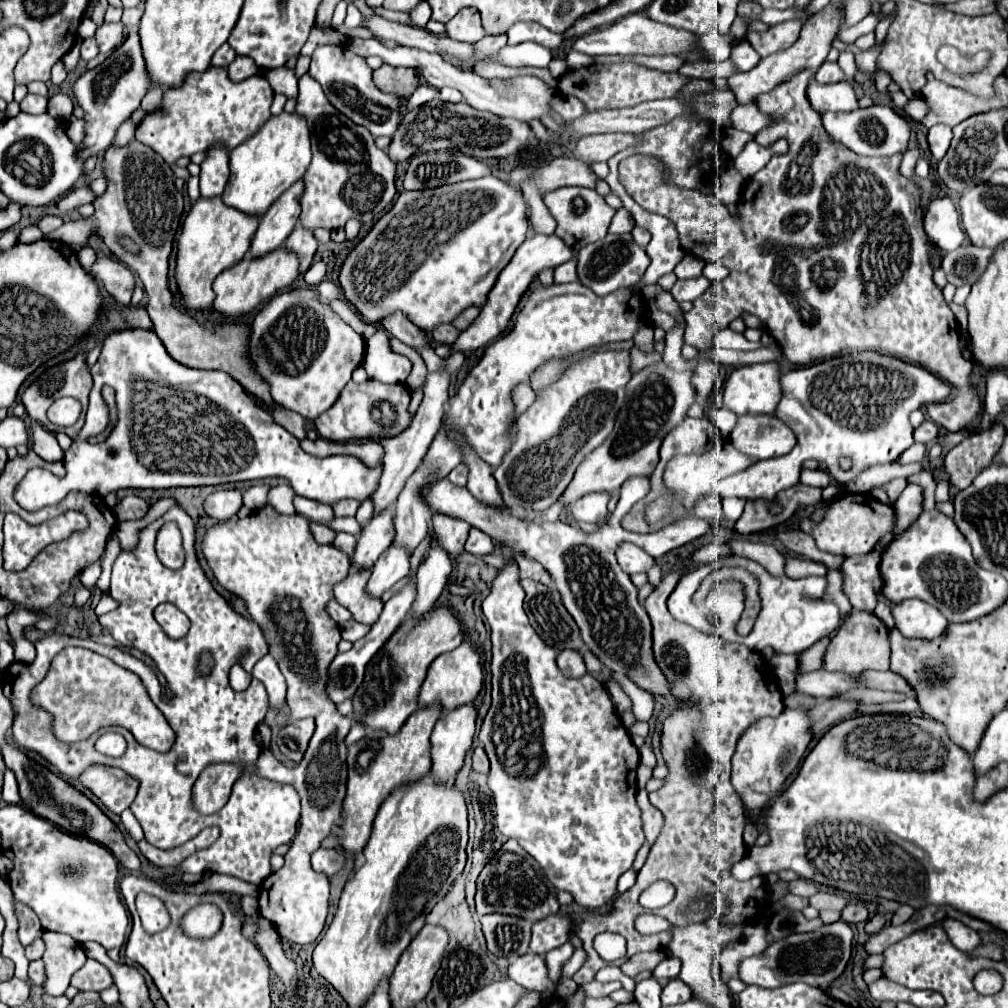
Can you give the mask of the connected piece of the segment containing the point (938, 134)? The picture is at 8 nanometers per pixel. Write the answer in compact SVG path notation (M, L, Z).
M938 124L938 126L932 126L928 130L928 146L930 146L930 152L932 152L934 160L944 158L946 150L950 148L950 140L952 140L952 128L950 126Z

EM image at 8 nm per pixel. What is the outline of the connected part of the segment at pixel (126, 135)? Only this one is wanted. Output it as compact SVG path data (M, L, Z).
M124 122L124 124L118 128L118 132L116 132L114 144L118 144L118 146L124 146L124 144L128 144L132 138L134 138L134 124L130 124L130 122Z

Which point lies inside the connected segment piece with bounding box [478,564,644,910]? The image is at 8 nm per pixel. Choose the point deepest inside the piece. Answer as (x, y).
(562, 772)

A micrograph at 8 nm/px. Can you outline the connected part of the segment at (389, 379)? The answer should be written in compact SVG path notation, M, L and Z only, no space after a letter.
M378 330L372 338L366 340L362 366L370 380L384 384L404 384L412 370L412 362L406 356L392 352L388 334L384 330Z

